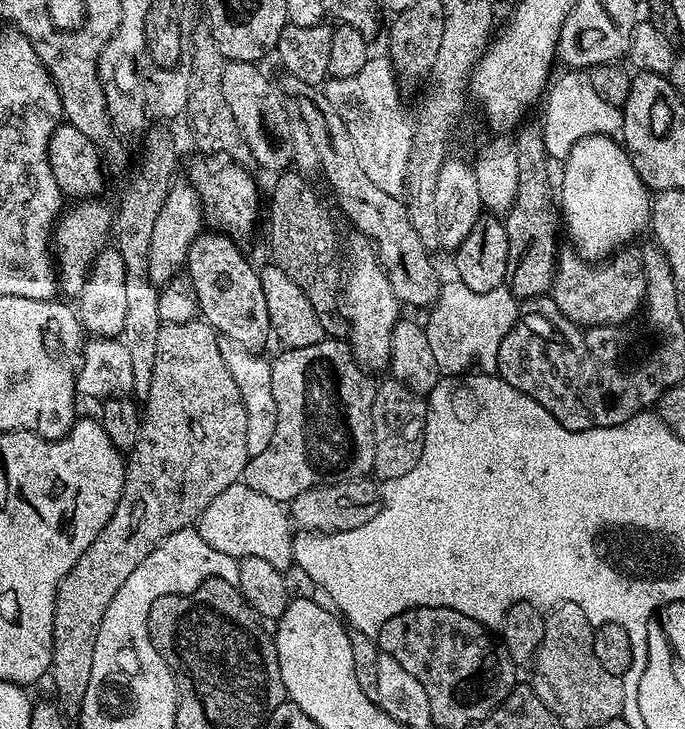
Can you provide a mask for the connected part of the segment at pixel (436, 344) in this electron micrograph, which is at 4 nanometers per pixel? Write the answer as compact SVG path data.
M459 280L445 281L424 324L427 342L441 373L449 376L495 373L498 346L520 317L516 307L518 301L507 285L500 285L494 290L474 291Z

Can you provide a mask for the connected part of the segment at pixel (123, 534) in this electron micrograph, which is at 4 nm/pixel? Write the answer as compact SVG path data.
M200 318L190 322L178 322L177 324L161 323L158 330L157 353L154 354L154 374L150 378L150 390L142 404L140 437L136 439L136 445L126 456L124 485L122 486L122 494L118 498L118 506L114 510L110 522L106 522L106 526L102 526L102 534L98 534L98 538L94 538L94 542L90 542L90 546L84 551L82 558L78 558L78 562L74 562L74 566L66 574L66 578L62 578L62 582L56 591L52 639L50 641L52 649L50 676L51 679L56 679L56 692L60 695L61 701L59 700L59 703L61 705L79 706L84 700L86 686L90 682L90 670L94 666L94 646L98 638L98 630L102 626L106 606L110 606L114 594L118 594L118 586L122 586L122 582L126 582L126 578L130 574L134 574L134 570L138 570L142 561L170 534L174 534L183 528L193 527L206 510L206 506L210 506L210 502L214 502L214 498L218 498L218 494L222 494L222 490L226 490L231 484L241 483L244 467L248 465L248 458L249 454L246 450L246 406L242 406L242 394L238 394L238 386L234 382L234 377L230 375L230 370L226 370L226 362L222 362L222 354L218 350L216 329L211 328L207 322Z

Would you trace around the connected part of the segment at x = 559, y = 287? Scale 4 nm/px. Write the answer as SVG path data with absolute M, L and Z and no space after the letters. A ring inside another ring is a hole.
M625 246L612 252L603 262L591 264L576 248L561 247L556 258L556 273L550 293L550 299L560 311L557 313L583 329L627 325L643 309L644 295L648 289L644 257L634 249Z

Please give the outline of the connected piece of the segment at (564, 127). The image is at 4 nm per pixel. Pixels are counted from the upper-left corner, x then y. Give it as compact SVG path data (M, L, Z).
M564 70L549 83L546 95L542 100L544 108L544 141L549 157L553 161L562 162L574 150L580 140L588 137L616 138L624 130L624 114L621 109L610 106L610 102L602 102L594 86L590 86L590 78L584 70Z

